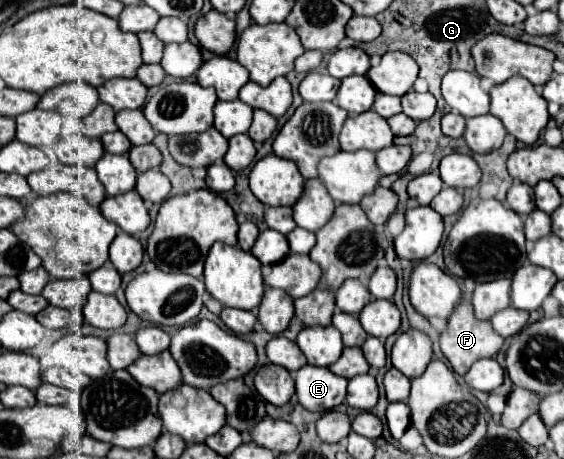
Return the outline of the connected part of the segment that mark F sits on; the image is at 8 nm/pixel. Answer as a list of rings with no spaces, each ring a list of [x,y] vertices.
[[[461,298],[461,302],[455,306],[453,314],[449,316],[445,332],[441,332],[441,336],[439,336],[439,344],[441,344],[441,352],[451,362],[453,370],[457,374],[467,374],[467,370],[471,368],[471,364],[477,362],[479,358],[495,358],[496,360],[495,354],[503,346],[503,340],[501,340],[499,334],[493,332],[489,320],[477,320],[475,318],[471,300],[469,298]]]

